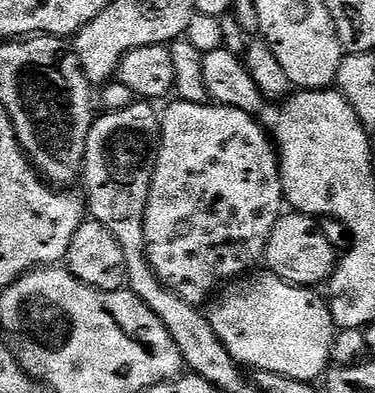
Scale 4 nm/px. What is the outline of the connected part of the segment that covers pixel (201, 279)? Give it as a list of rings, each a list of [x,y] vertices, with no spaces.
[[[177,99],[175,103],[170,105],[160,116],[156,165],[152,171],[150,194],[148,195],[146,214],[144,215],[146,256],[148,257],[148,264],[152,267],[154,274],[160,279],[161,284],[165,288],[176,292],[178,298],[182,298],[187,304],[200,306],[203,305],[204,299],[207,301],[221,286],[227,285],[229,282],[245,275],[249,270],[255,269],[257,267],[257,265],[255,266],[256,263],[261,263],[264,248],[268,244],[268,239],[274,230],[277,220],[280,219],[285,211],[286,201],[284,199],[284,187],[280,181],[278,153],[268,133],[264,131],[259,119],[253,113],[243,112],[240,108],[213,106],[208,102],[191,104],[185,100]]]

